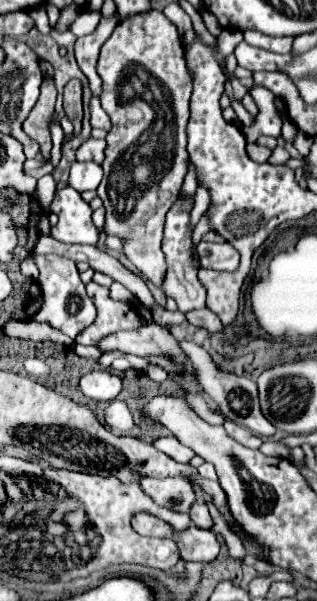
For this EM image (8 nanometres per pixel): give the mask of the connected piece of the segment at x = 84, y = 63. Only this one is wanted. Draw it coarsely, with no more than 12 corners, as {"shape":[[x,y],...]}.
{"shape":[[119,16],[101,18],[97,30],[77,38],[75,58],[95,96],[101,78],[95,70],[99,48],[119,22]]}

